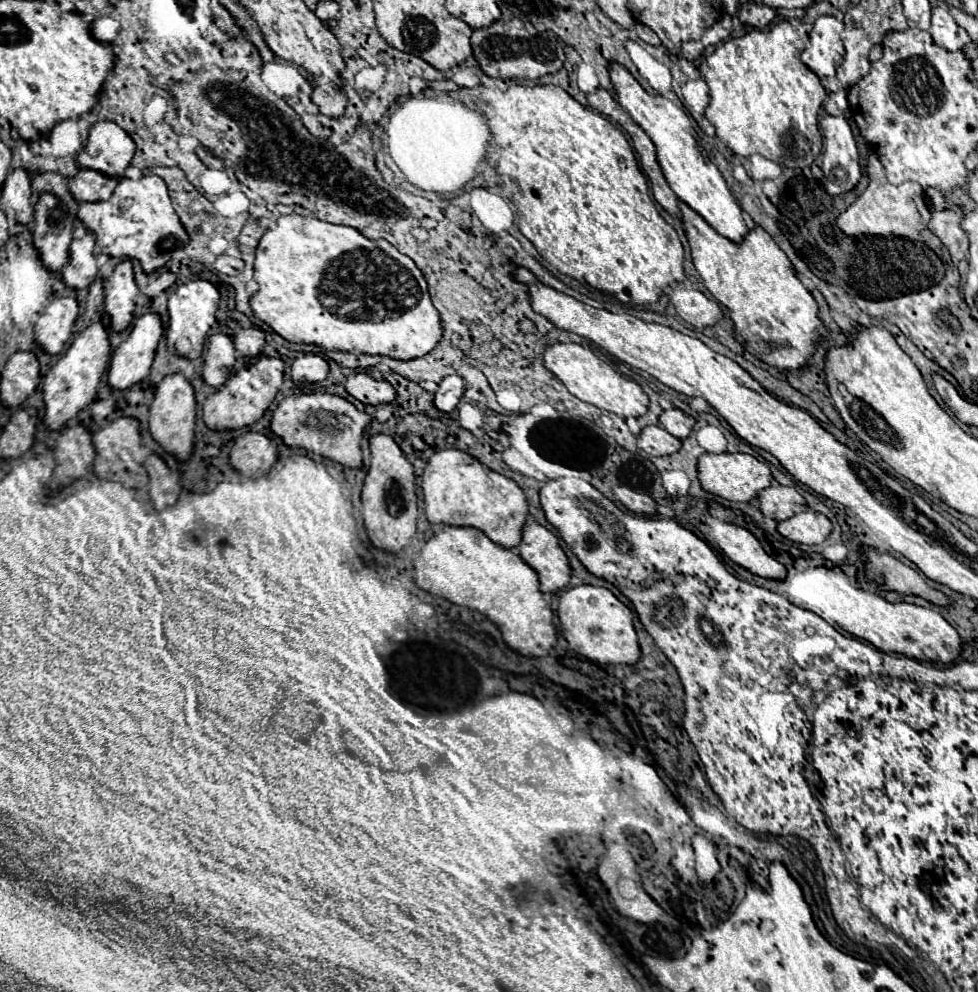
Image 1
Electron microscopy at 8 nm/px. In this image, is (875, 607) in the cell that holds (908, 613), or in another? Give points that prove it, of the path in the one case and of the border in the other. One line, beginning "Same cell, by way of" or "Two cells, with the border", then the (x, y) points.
Same cell, by way of (892, 616)

